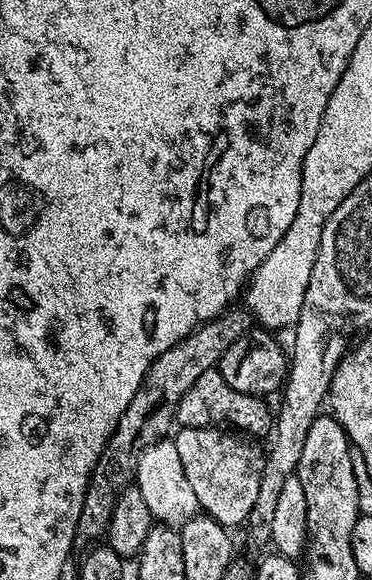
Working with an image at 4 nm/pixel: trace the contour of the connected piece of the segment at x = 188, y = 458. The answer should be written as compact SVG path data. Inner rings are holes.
M217 426L181 428L175 439L183 462L183 474L187 474L187 482L191 482L191 490L195 490L195 498L204 515L212 516L226 526L244 525L259 494L262 449L260 452L252 439Z

